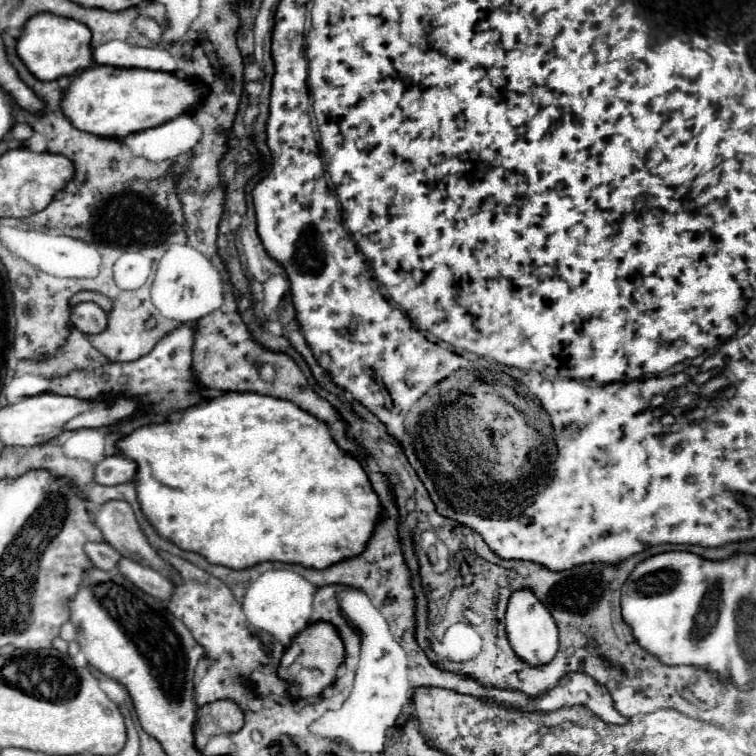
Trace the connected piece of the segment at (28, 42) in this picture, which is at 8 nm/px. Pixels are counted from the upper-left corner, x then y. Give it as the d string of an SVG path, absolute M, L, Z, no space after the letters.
M49 13L33 15L33 19L25 21L21 35L17 37L15 51L19 59L33 71L39 81L53 81L61 75L75 75L77 71L89 67L91 59L91 31L83 23L75 19L65 19Z

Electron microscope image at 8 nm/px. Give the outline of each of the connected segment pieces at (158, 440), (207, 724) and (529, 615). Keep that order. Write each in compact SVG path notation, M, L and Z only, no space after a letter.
M229 391L223 393L215 399L205 399L193 407L183 409L183 415L179 421L165 421L165 423L155 423L155 425L145 425L131 435L119 439L115 443L119 455L125 455L127 459L133 459L137 463L137 479L133 479L133 485L137 487L137 501L141 505L141 511L145 519L153 525L153 529L167 541L175 543L183 551L193 551L209 559L209 563L225 565L231 569L245 569L253 567L263 561L281 561L281 563L299 563L303 567L313 567L313 569L325 569L333 563L339 563L341 559L349 559L353 555L359 555L367 541L369 535L373 535L373 527L381 515L381 503L369 483L367 473L355 461L351 455L343 453L331 433L329 427L321 421L317 421L313 415L307 411L301 411L295 403L277 399L277 397L267 397L267 395L257 395L257 393L239 393L239 391Z
M215 701L197 709L197 731L193 731L197 749L205 747L211 737L223 733L223 721L229 721L231 733L243 727L243 713L233 701Z
M521 589L511 595L505 621L507 621L507 639L509 639L515 655L523 663L529 663L531 667L551 663L551 659L557 653L557 633L559 631L557 631L557 625L555 625L551 613L541 605L541 601L529 589Z

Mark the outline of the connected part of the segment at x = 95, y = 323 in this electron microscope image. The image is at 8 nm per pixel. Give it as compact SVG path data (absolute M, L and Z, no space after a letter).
M79 303L71 309L71 323L85 335L101 333L107 325L105 311L95 303Z

